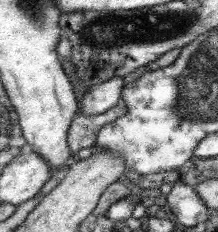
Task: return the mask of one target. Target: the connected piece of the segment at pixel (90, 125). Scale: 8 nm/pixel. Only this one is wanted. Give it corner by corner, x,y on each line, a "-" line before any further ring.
121,98
119,103
108,112
99,115
80,114
79,117
75,118
69,131
71,154
76,155
84,148
94,148
98,134
102,131
103,126
115,121
116,118
123,117
125,114
126,107

